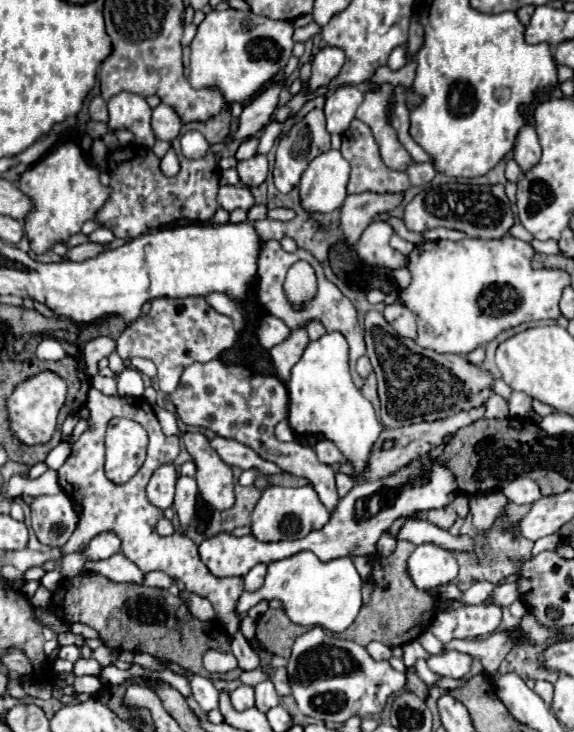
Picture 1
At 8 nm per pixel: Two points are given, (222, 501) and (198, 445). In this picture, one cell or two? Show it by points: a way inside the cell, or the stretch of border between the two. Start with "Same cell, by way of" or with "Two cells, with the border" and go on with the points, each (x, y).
Same cell, by way of (219, 501), (199, 455)

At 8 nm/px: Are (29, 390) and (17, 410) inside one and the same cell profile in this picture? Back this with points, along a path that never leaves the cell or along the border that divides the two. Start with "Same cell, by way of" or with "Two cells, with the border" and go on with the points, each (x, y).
Same cell, by way of (27, 400)

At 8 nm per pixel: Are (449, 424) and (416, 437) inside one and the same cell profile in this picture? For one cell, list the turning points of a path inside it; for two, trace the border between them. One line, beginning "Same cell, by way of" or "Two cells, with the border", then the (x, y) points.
Same cell, by way of (432, 436)

